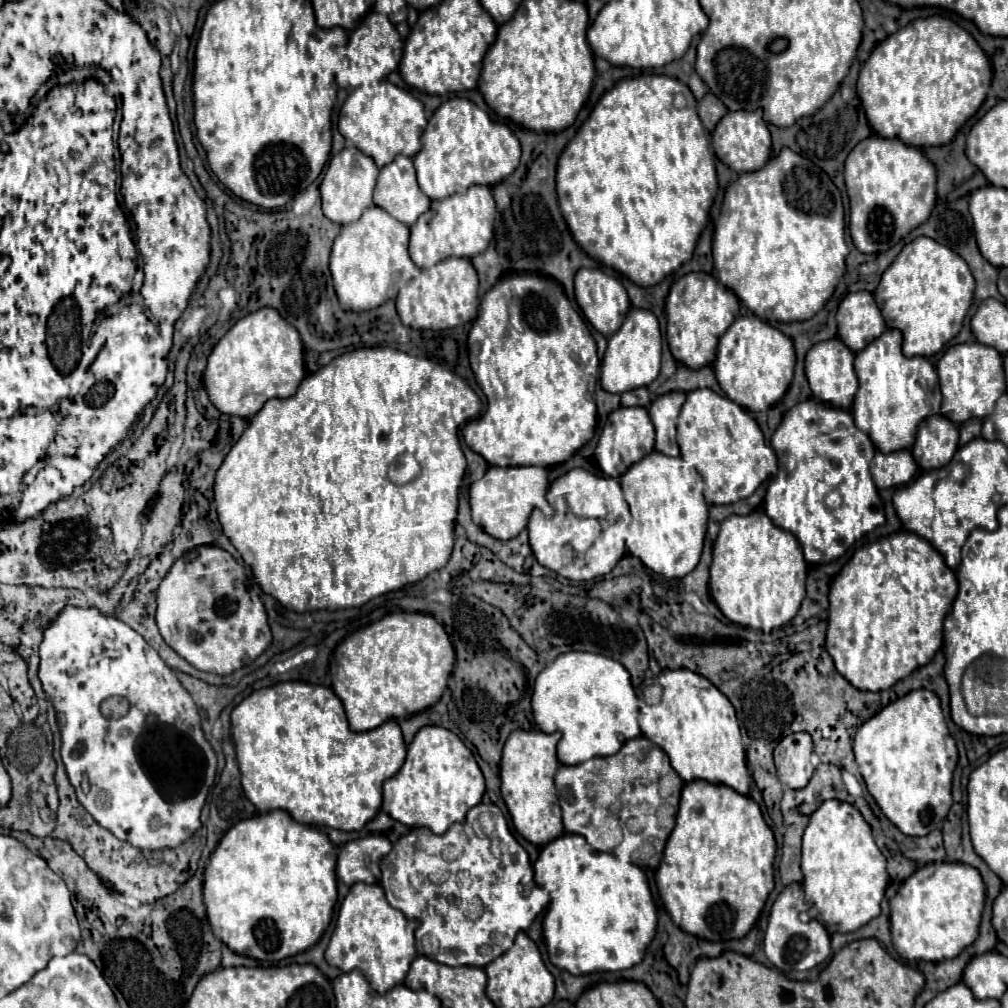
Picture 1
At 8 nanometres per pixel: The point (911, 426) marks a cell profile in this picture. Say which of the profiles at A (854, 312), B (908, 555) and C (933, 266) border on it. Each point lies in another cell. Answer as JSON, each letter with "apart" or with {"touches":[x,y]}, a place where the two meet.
{"A":{"touches":[870,342]},"B":"apart","C":{"touches":[901,344]}}

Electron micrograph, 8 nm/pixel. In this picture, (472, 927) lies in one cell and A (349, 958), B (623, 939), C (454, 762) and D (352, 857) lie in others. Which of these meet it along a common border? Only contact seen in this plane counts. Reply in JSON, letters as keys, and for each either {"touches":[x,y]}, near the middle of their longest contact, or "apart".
{"A":{"touches":[394,906]},"B":{"touches":[542,887]},"C":{"touches":[449,826]},"D":{"touches":[379,863]}}

